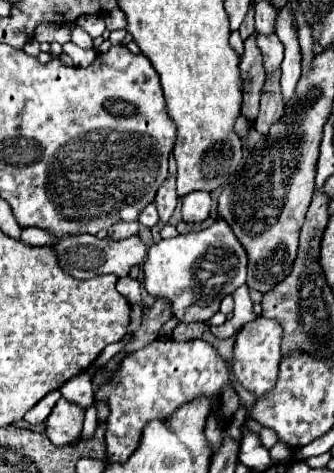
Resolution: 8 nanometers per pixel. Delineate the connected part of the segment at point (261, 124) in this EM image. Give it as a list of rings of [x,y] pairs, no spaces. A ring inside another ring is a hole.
[[[264,93],[260,99],[260,115],[254,121],[254,129],[262,135],[268,133],[270,125],[276,123],[276,119],[282,119],[284,115],[284,101],[280,93]]]

